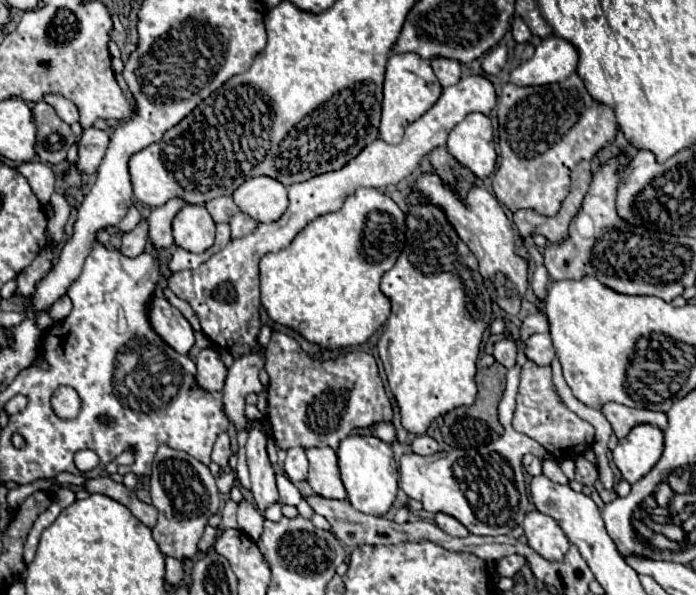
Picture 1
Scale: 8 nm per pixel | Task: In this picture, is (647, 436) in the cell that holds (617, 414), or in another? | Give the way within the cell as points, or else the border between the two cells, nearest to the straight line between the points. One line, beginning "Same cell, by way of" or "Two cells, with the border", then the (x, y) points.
Two cells, with the border (619, 439), (624, 439), (631, 432), (631, 429), (633, 429), (633, 427), (642, 424), (649, 424), (658, 427), (662, 432), (664, 432)

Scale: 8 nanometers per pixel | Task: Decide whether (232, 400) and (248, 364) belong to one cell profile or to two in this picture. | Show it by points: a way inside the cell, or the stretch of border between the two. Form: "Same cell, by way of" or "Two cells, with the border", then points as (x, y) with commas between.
Same cell, by way of (233, 395)

